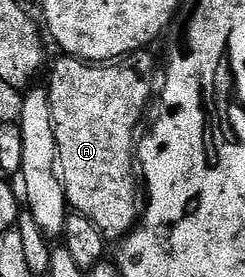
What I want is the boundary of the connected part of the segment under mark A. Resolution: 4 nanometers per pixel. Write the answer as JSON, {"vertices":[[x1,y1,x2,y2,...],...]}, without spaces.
{"vertices":[[136,57,131,60,132,67,120,67,124,65,93,65,83,61,64,61,68,63,56,63,52,67,52,84,48,87,48,103,52,106,52,119,50,126,54,129,56,138,56,157,58,160,58,170,60,178,64,180,64,195,68,198,68,206,77,215,89,219,90,222,104,234,105,240,120,241,125,238,137,226,138,220,142,215,142,199,136,196,136,179,138,183,138,134,136,126,140,123,140,118,144,115,144,110,148,107,148,102,153,102,152,83,140,71,148,71,152,63,148,59]]}

